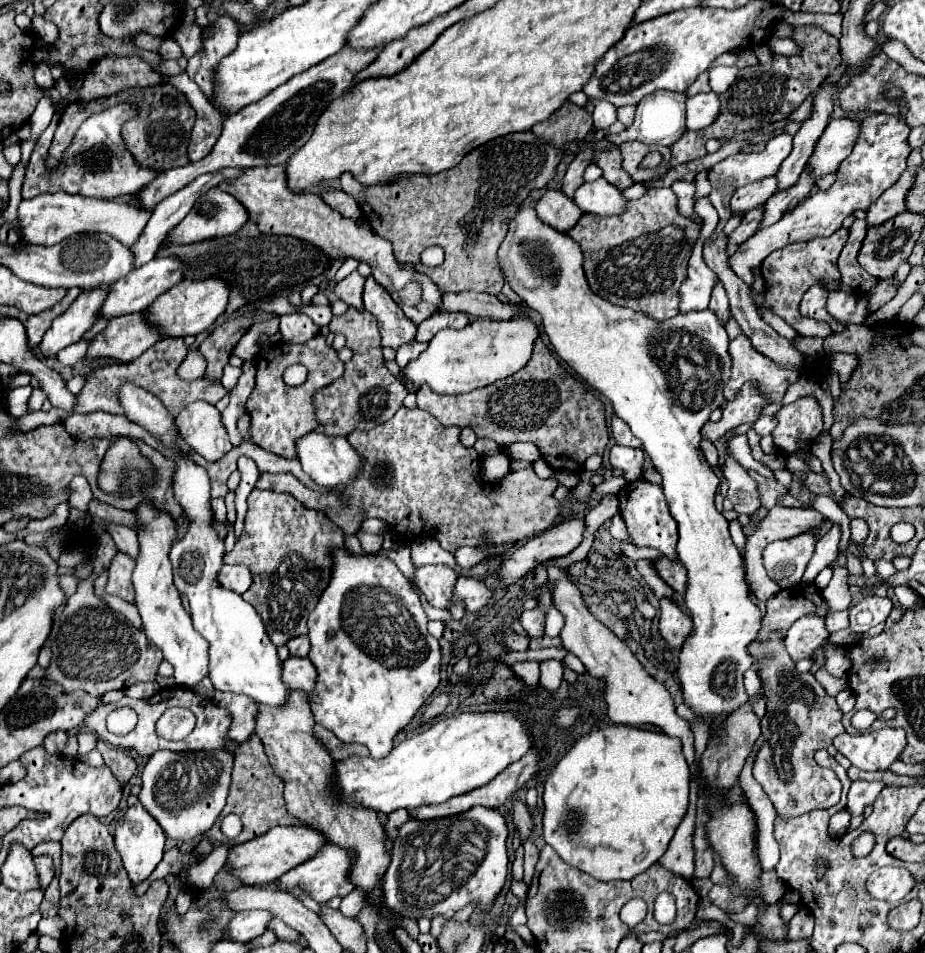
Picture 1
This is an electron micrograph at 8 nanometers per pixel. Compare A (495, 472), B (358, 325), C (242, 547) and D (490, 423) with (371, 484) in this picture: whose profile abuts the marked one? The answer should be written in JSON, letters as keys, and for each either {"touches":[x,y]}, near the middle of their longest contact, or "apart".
{"A":{"touches":[487,481]},"B":{"touches":[374,426]},"C":{"touches":[304,506]},"D":{"touches":[437,419]}}

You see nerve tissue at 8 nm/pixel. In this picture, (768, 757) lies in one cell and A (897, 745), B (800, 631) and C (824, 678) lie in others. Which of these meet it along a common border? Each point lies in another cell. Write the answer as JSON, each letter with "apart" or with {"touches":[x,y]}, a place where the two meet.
{"A":{"touches":[836,736]},"B":{"touches":[787,651]},"C":{"touches":[823,687]}}

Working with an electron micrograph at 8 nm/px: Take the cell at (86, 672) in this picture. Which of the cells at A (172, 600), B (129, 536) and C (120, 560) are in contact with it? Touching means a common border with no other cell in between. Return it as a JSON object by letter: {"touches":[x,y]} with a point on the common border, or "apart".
{"A":{"touches":[153,643]},"B":{"touches":[113,540]},"C":{"touches":[111,561]}}

